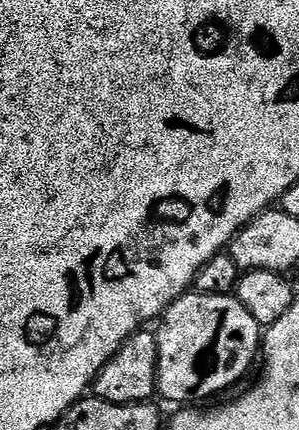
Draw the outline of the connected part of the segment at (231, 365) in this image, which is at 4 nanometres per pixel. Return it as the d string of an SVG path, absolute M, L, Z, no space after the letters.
M182 294L163 313L157 337L157 394L167 402L183 402L179 404L203 404L206 398L237 385L247 369L256 365L261 350L261 327L249 316L249 308L229 294Z

